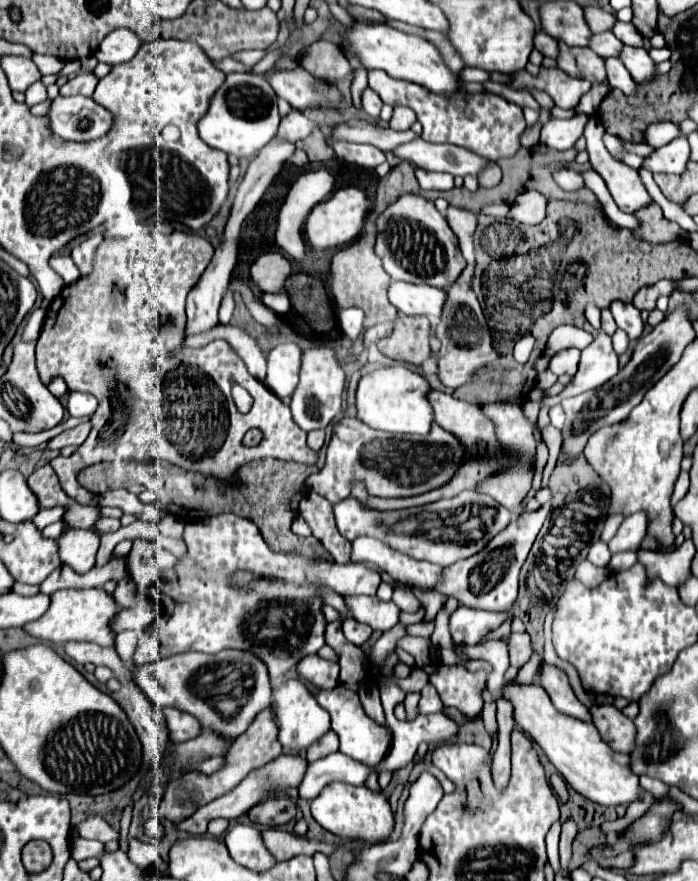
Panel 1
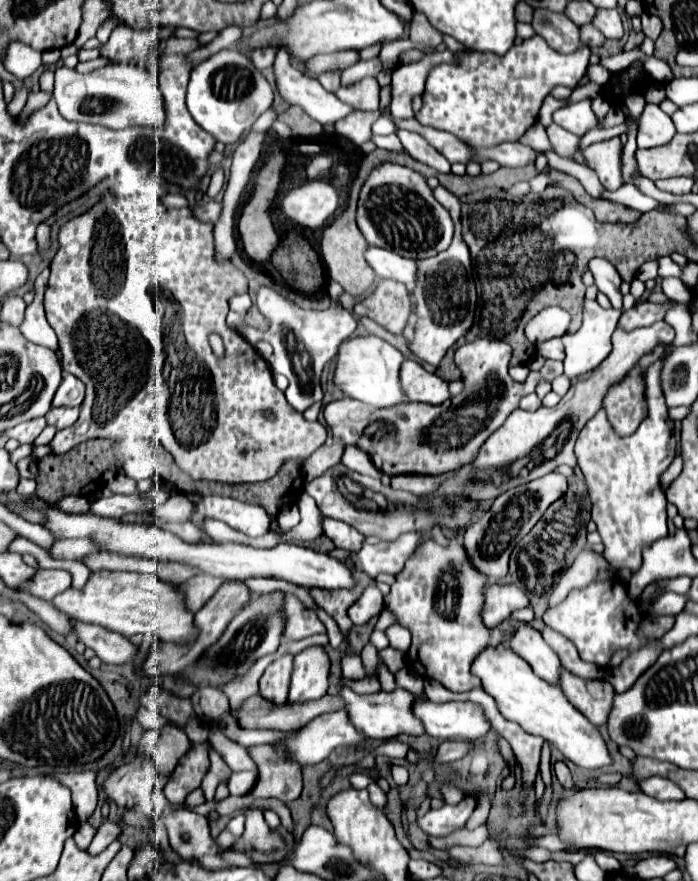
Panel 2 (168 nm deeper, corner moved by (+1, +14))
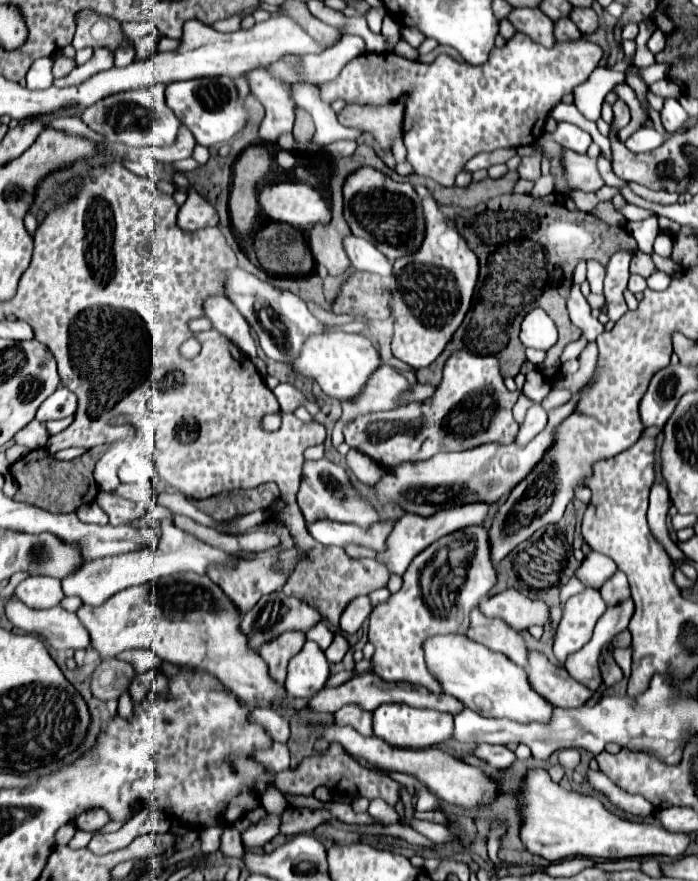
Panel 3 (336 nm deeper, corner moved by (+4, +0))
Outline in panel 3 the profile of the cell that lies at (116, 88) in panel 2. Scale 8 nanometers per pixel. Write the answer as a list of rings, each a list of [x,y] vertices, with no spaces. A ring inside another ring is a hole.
[[[152,84],[140,90],[116,92],[108,98],[94,102],[92,106],[86,106],[76,118],[80,118],[90,130],[104,136],[108,142],[120,142],[136,148],[166,146],[174,142],[180,122],[178,118],[174,118],[174,112],[166,106],[164,90],[166,90],[166,84]]]

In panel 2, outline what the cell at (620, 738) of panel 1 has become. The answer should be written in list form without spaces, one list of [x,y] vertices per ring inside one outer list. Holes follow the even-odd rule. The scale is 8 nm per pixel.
[[[561,668],[561,684],[559,688],[565,692],[567,700],[589,718],[595,726],[605,726],[607,714],[611,710],[613,686],[607,680],[585,680],[569,670]]]

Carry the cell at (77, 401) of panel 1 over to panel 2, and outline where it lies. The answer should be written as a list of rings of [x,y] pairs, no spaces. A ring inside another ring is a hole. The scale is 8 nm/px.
[[[65,374],[61,386],[57,388],[51,406],[81,406],[85,396],[85,384],[73,376],[73,374]]]

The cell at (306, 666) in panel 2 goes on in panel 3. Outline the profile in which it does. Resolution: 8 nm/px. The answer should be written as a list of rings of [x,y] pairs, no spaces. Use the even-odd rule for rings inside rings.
[[[306,642],[304,648],[290,660],[286,676],[286,694],[290,698],[316,696],[330,676],[328,660],[316,642]]]

